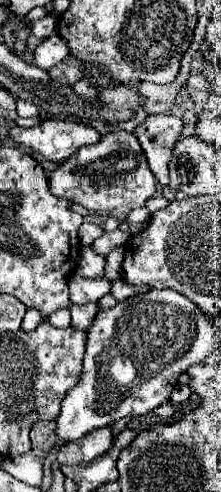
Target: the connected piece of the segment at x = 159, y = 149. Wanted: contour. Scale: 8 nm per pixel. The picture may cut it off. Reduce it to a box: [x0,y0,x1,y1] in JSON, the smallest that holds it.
[133,113,181,187]

